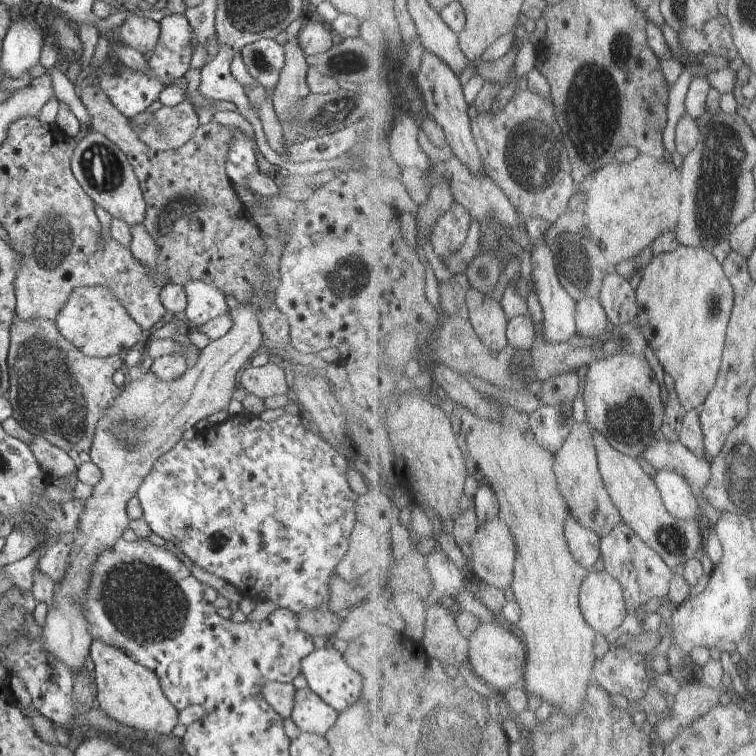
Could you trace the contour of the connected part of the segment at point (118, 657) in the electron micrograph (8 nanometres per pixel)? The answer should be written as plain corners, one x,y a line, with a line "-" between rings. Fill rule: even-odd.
93,640
91,643
91,657
95,665
94,686
98,694
97,701
100,707
108,716
114,718
119,724
126,725
132,729
138,729
144,733
166,733
172,734
174,727
179,724
178,710
168,701
164,695
158,676
148,668
134,662
124,651
110,646
100,640

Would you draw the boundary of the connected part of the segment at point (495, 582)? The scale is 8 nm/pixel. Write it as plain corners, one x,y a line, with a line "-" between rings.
499,517
495,522
484,525
479,533
477,546
472,557
472,567
476,576
497,588
508,590
516,581
516,556
518,546
512,536
512,530

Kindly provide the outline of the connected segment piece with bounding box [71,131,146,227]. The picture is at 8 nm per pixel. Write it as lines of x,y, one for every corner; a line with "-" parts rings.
92,131
75,146
71,158
72,173
82,189
95,204
100,205
112,217
124,220
130,227
143,224
146,218
146,202
140,190
138,178
135,176
124,152
105,138

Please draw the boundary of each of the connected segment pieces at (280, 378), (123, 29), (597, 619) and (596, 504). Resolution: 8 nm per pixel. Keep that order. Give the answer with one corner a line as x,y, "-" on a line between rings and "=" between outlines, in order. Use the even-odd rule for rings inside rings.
268,362
260,367
246,367
238,385
244,394
261,399
286,395
288,392
284,370
276,362
=
129,13
122,26
116,27
109,37
110,62
118,62
116,59
116,46
130,46
143,55
154,50
160,36
160,24
150,18
=
606,571
594,572
582,590
582,607
588,622
601,635
612,636
626,622
628,604
623,583
=
588,420
576,424
564,449
557,453
556,471
560,478
562,494
568,500
571,516
578,518
586,528
592,528
604,539
616,530
620,522
625,522
620,508
612,499
612,494
609,494
601,470
596,430

